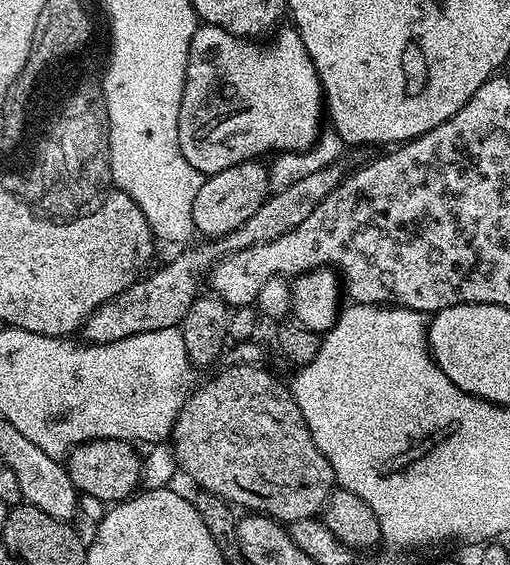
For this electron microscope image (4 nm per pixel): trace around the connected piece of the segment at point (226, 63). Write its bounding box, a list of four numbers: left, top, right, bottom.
[179,24,325,175]

